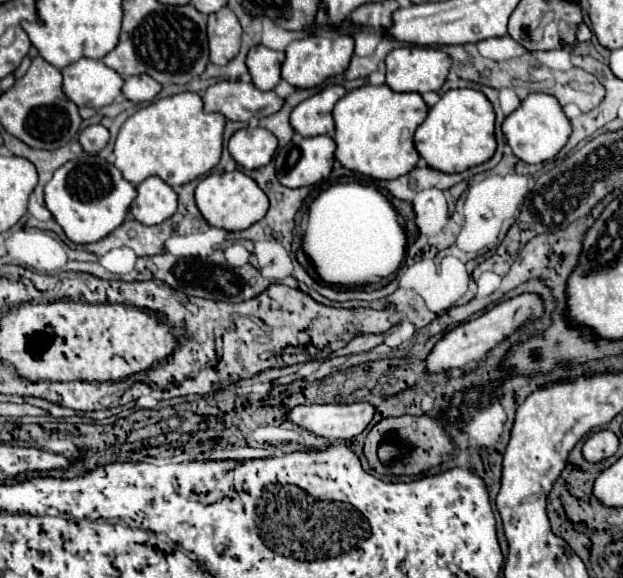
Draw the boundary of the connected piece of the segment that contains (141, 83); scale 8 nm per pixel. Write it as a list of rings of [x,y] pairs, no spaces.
[[[137,75],[137,77],[127,77],[123,85],[123,95],[133,101],[133,103],[147,103],[153,101],[161,91],[161,83],[157,83],[149,75]]]

